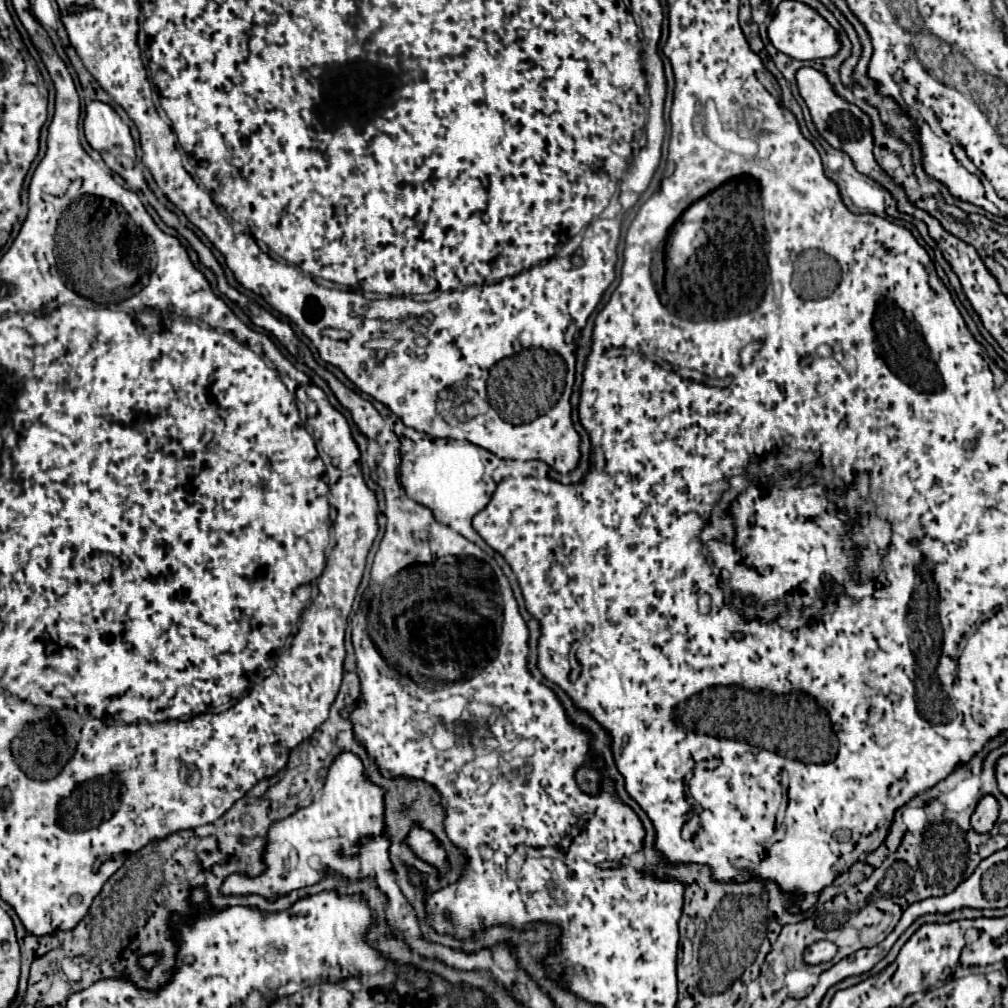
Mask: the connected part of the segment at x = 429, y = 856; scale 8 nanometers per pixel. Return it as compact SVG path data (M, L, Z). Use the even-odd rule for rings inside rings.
M418 826L412 828L412 832L410 832L410 836L408 836L408 844L412 846L412 850L414 850L420 858L424 858L426 862L434 864L438 870L446 872L446 856L444 856L444 852L440 850L440 844L436 842L436 838L434 838L430 832L426 832L426 830L418 828Z

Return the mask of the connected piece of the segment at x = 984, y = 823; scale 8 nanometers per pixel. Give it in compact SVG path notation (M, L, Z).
M984 796L978 802L978 806L976 806L974 814L972 814L974 832L978 832L978 834L990 832L992 826L996 824L996 820L998 820L998 802L992 796Z

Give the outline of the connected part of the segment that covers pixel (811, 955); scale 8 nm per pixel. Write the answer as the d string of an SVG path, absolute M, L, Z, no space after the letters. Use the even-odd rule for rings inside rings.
M820 940L818 944L812 944L810 948L806 948L804 962L806 964L822 964L822 962L832 960L836 956L836 952L838 952L836 944L826 942L826 940Z

